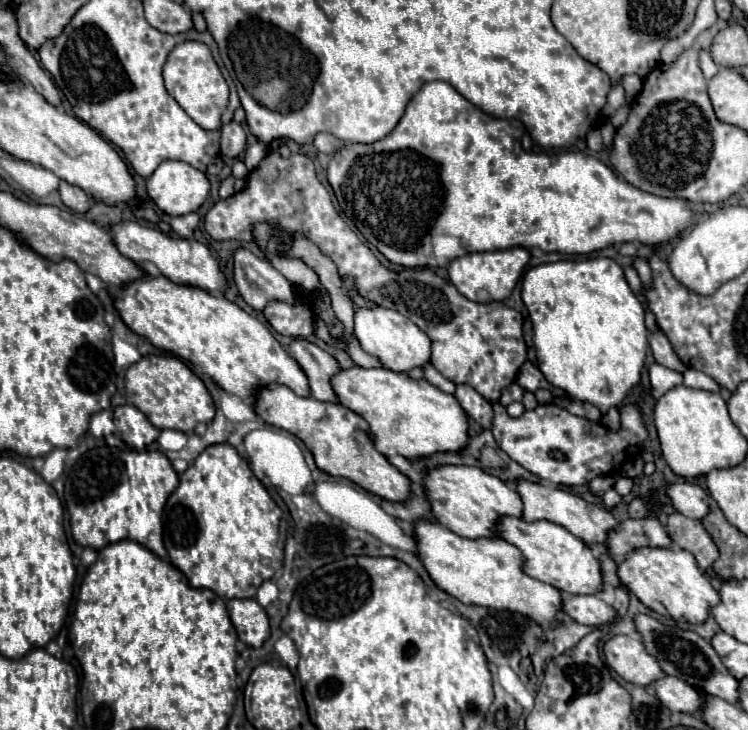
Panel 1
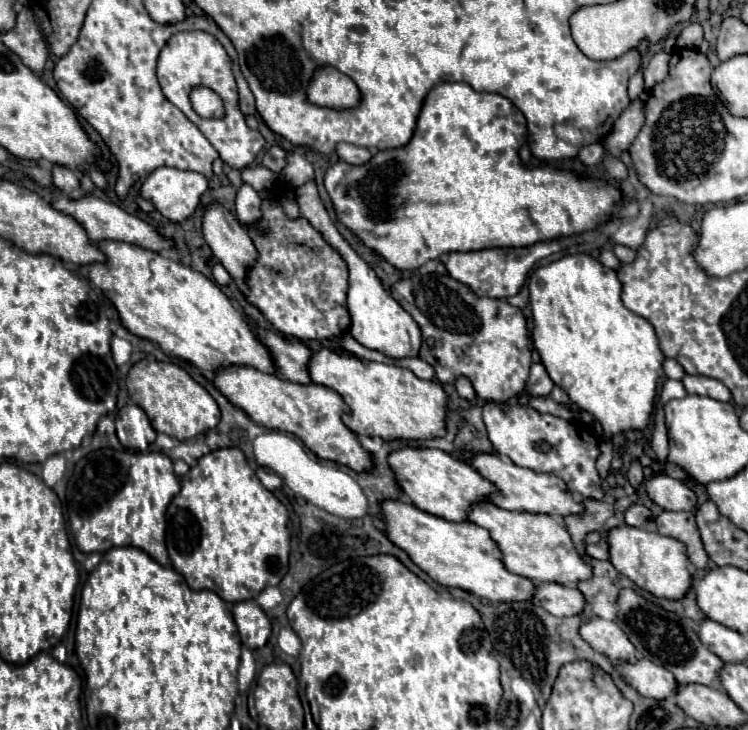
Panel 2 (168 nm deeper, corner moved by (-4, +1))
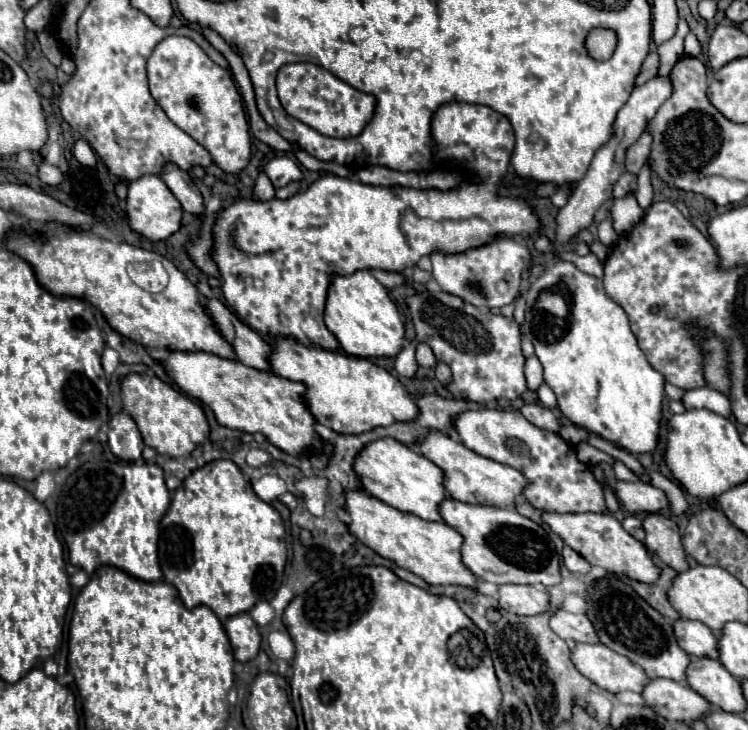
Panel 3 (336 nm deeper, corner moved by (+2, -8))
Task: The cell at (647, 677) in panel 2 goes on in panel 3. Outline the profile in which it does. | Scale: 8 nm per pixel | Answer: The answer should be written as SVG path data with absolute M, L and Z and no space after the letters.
M574 644L570 658L580 674L612 694L624 690L640 692L648 682L648 676L636 662L616 654L604 644Z

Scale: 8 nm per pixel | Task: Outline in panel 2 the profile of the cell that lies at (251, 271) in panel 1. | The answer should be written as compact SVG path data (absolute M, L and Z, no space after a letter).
M212 203L210 207L206 207L204 213L206 213L204 221L202 221L204 239L210 245L212 253L218 257L218 261L226 267L226 271L236 281L246 281L248 279L248 271L256 265L256 259L258 259L258 251L256 251L256 247L254 247L248 231L218 203Z

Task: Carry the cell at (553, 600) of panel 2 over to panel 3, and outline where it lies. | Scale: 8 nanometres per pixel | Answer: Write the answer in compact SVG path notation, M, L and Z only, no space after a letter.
M502 584L498 586L498 602L504 610L520 616L532 616L548 610L548 594L536 586Z

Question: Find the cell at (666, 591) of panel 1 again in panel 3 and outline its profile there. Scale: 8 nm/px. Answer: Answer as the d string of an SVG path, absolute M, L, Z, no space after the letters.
M542 510L542 520L552 528L554 534L558 534L564 544L568 544L572 550L576 550L584 560L588 560L592 566L600 566L606 572L612 574L626 574L638 582L652 584L660 576L660 566L652 554L648 554L646 546L632 538L622 524L608 512L596 514L596 512L582 512L582 514L558 514L550 510Z

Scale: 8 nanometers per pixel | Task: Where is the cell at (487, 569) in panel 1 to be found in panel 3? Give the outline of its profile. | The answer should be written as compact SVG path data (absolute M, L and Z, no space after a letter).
M344 490L344 498L346 512L350 514L350 534L378 552L382 558L388 558L396 566L410 570L428 584L458 584L468 588L476 586L476 576L470 570L464 570L464 564L460 562L460 534L456 534L452 526L444 526L444 522L422 520L416 514L396 510L366 494L364 490Z

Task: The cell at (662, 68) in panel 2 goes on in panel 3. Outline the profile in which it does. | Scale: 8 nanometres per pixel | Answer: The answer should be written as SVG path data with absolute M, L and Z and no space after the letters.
M678 18L676 34L670 40L666 40L658 46L660 60L662 60L662 66L660 66L660 72L658 72L660 76L666 76L672 70L672 66L678 62L678 58L684 54L684 38L686 38L688 32L690 32L690 28L688 28L686 20Z

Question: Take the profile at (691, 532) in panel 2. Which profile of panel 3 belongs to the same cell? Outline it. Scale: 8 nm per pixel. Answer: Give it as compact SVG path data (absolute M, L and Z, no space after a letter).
M648 514L644 518L642 526L646 532L644 546L650 552L654 552L662 564L674 568L676 572L688 570L688 562L686 562L680 534L678 534L678 526L670 518L666 518L662 514Z

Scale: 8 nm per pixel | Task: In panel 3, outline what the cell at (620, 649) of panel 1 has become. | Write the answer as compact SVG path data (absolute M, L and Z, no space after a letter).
M558 608L550 618L550 628L568 644L576 642L598 642L592 624L584 614L572 614L564 608Z

